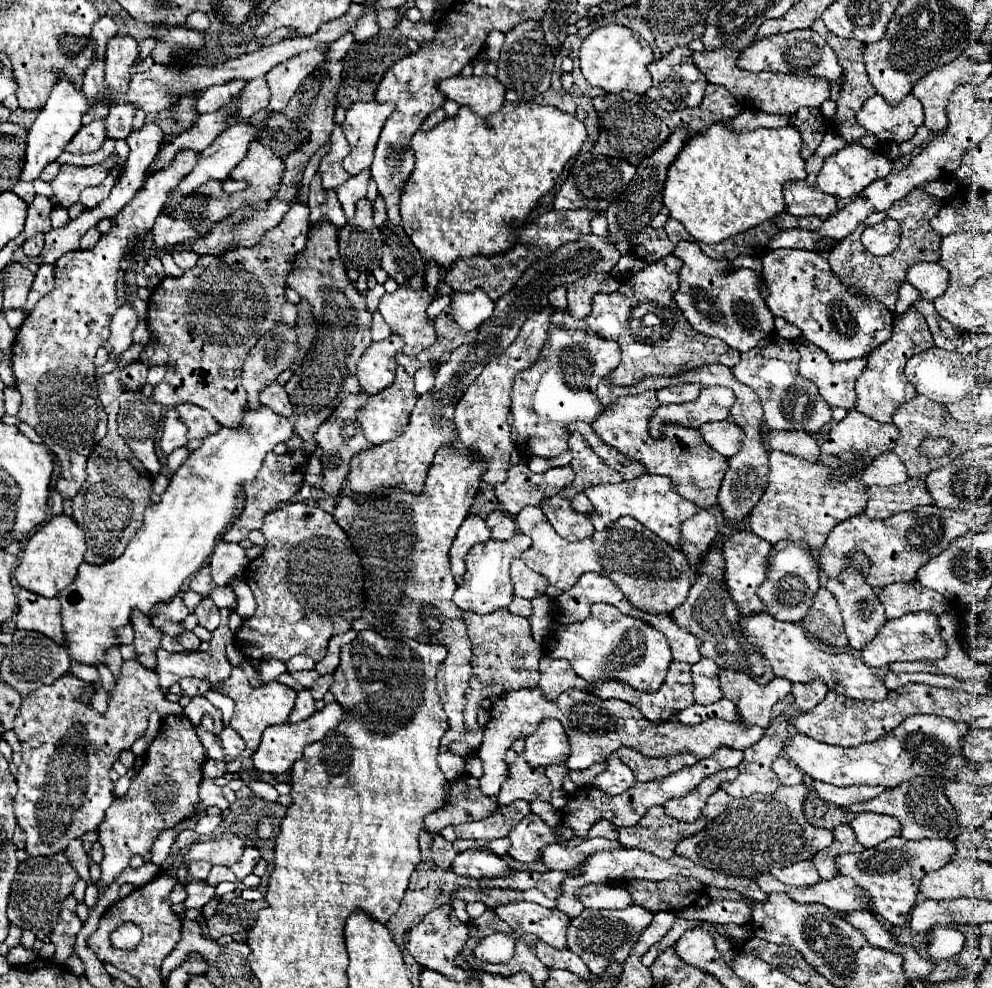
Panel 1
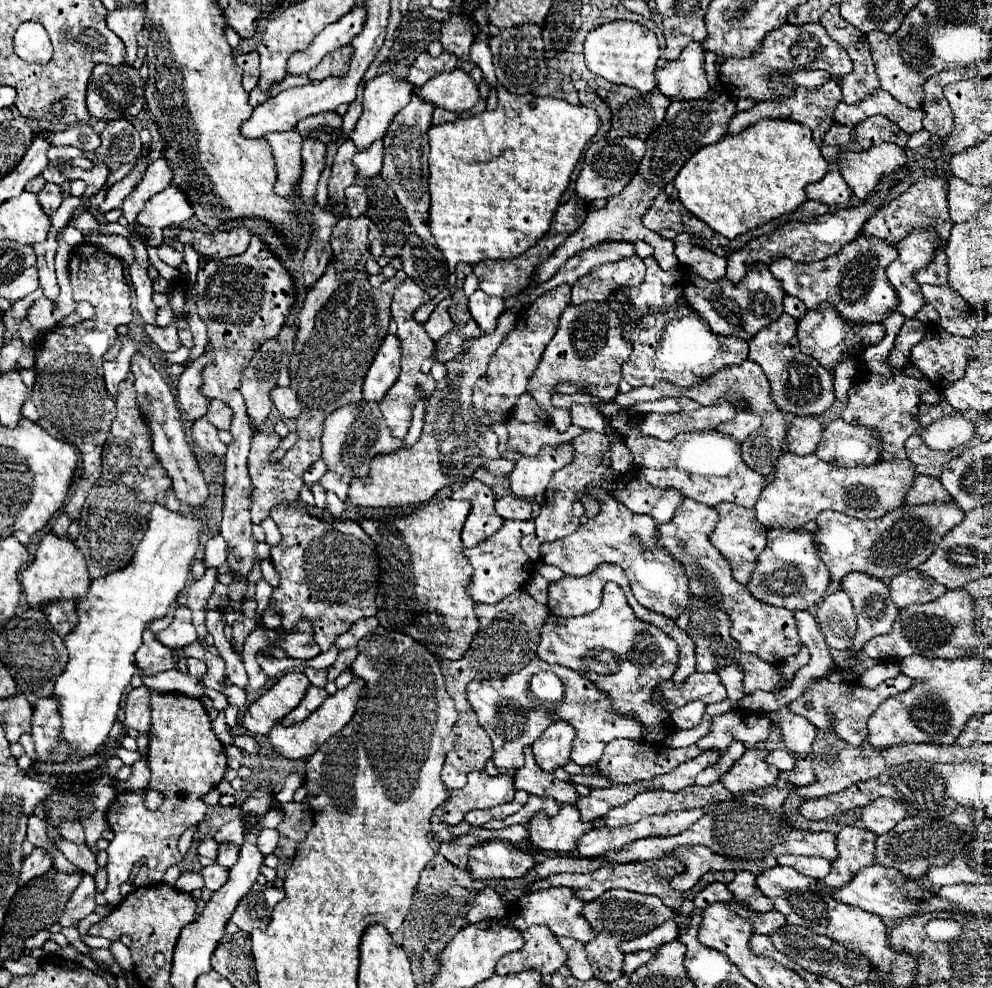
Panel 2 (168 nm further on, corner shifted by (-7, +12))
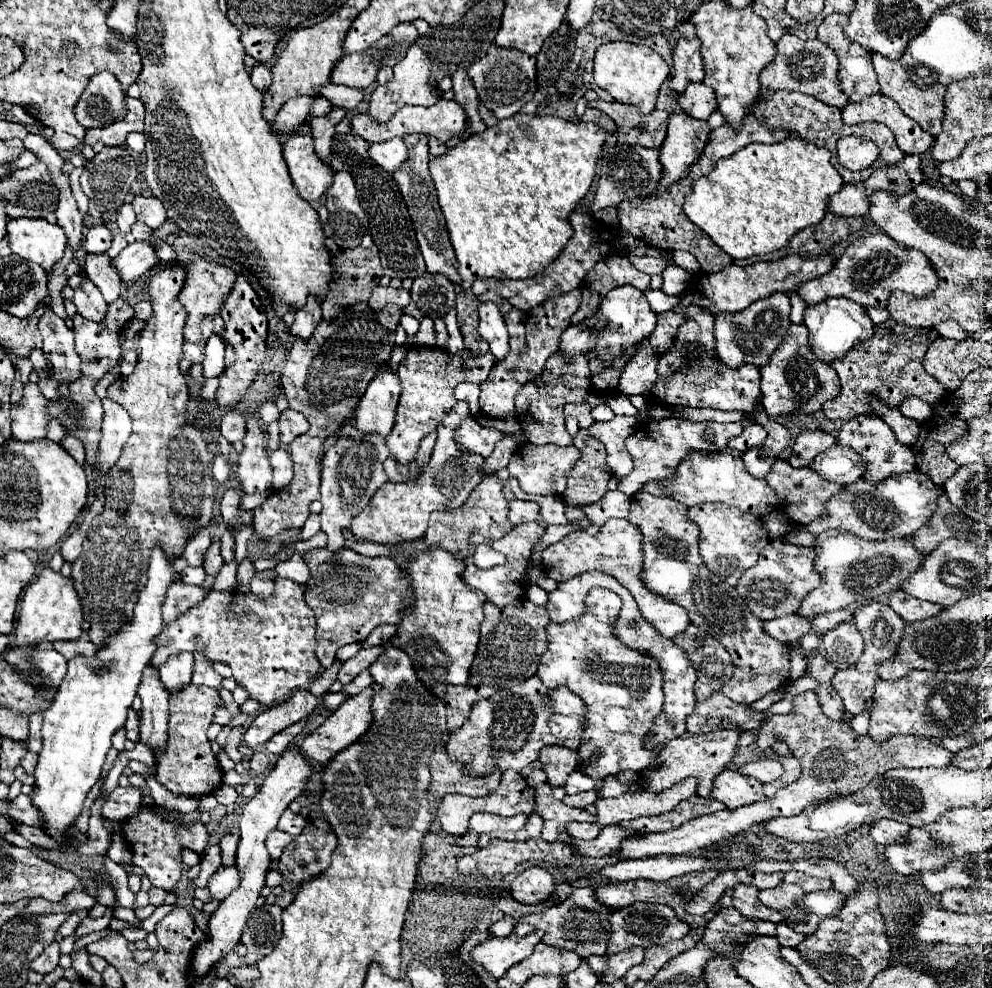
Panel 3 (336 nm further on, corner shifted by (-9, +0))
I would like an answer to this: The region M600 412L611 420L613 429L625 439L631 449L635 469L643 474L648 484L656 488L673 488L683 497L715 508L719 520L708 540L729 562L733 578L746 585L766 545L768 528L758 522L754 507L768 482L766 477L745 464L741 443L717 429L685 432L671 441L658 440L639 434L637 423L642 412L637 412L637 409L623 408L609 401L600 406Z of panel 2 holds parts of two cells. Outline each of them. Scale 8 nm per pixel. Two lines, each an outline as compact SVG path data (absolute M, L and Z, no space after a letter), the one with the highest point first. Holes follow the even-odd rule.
M609 401L600 406L600 412L611 420L613 429L625 439L627 447L631 449L635 469L643 474L644 480L651 486L673 488L683 497L712 507L731 502L750 509L754 509L761 491L767 487L767 478L745 464L741 443L717 429L685 432L671 441L663 441L639 434L637 423L642 412L637 412L637 409L623 408Z
M722 502L714 506L719 520L708 540L719 550L719 553L729 562L731 575L737 582L746 585L751 579L751 571L755 567L759 554L766 545L768 528L764 528L756 517L755 509L744 508L731 502Z

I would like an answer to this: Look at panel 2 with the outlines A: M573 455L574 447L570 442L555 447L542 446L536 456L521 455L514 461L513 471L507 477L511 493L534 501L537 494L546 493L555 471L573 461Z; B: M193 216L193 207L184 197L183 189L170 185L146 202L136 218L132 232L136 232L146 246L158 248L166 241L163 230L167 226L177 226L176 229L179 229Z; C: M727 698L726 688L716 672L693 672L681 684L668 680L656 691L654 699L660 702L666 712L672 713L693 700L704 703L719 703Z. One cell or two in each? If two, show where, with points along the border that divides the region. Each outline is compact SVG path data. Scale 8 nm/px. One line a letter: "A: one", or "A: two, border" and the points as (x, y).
A: one
B: one
C: one

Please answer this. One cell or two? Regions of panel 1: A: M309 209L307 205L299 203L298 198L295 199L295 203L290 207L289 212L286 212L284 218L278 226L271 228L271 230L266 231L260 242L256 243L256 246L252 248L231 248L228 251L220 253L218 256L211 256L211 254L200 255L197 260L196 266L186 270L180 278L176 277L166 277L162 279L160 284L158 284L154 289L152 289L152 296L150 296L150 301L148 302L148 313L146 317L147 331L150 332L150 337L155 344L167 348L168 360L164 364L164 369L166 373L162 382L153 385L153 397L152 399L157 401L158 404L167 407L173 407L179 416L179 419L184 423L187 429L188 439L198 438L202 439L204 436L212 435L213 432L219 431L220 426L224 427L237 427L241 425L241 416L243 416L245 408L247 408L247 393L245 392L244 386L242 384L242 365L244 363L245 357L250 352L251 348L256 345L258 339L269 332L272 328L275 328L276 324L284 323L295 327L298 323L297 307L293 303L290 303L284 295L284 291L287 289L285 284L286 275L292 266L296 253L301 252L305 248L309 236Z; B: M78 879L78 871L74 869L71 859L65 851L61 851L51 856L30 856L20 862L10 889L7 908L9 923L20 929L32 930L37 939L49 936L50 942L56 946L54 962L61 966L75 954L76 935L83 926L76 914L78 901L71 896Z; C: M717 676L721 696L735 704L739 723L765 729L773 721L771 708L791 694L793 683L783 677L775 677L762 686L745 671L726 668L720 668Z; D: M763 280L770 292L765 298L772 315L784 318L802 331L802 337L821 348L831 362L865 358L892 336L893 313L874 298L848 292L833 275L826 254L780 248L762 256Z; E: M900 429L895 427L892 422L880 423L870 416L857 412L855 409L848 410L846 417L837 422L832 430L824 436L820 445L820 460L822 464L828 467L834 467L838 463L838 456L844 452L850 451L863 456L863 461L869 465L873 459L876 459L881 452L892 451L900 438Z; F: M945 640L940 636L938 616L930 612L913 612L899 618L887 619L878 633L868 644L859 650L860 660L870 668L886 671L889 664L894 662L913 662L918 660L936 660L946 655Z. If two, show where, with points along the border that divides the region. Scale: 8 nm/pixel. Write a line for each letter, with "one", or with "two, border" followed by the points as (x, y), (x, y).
A: two, border (172, 406), (175, 403), (181, 402), (195, 403), (206, 410), (221, 425)
B: two, border (70, 895), (60, 903), (59, 912), (50, 935)
C: one
D: one
E: one
F: one

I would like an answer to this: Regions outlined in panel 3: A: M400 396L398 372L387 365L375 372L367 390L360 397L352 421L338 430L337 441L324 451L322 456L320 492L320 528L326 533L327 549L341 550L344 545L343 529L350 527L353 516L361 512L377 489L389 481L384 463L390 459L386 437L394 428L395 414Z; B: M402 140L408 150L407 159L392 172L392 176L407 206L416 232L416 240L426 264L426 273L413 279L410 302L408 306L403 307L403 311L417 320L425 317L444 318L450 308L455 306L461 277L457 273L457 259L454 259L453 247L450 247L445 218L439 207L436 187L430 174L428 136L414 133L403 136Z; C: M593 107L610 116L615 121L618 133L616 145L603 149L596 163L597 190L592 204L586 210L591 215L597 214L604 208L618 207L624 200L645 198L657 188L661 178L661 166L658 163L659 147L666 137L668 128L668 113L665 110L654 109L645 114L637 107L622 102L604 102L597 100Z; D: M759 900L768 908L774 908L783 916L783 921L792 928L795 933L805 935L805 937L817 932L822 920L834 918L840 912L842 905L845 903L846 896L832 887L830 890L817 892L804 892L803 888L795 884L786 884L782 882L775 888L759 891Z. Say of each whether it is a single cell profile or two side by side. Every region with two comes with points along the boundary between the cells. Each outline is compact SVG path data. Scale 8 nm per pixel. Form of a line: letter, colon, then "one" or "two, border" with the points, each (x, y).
A: two, border (352, 421), (362, 431), (376, 431), (386, 436)
B: two, border (426, 271), (445, 275), (457, 287)
C: two, border (617, 142), (655, 147), (657, 149)
D: one

